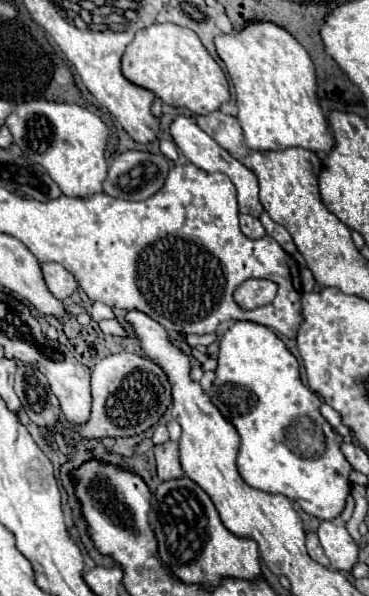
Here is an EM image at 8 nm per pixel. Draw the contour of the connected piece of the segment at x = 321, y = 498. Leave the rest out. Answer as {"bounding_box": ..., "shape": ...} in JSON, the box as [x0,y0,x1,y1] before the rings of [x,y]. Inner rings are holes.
{"bounding_box":[209,321,351,519],"shape":[[[237,321],[221,337],[219,367],[209,391],[213,403],[241,435],[239,475],[247,485],[281,493],[317,519],[335,519],[351,493],[351,465],[341,453],[341,435],[321,417],[321,399],[301,383],[299,361],[265,325]],[[293,427],[299,431],[293,433]]]}

